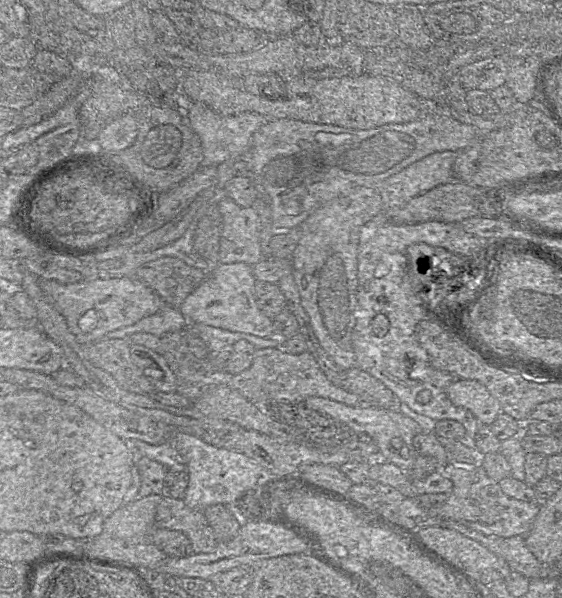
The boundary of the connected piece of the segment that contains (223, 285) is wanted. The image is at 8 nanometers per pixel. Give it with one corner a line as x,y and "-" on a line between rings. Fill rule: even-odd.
247,263
219,264
184,300
179,310
190,323
202,323
231,332
270,337
275,333
273,319
266,316
257,305
256,282
252,266

